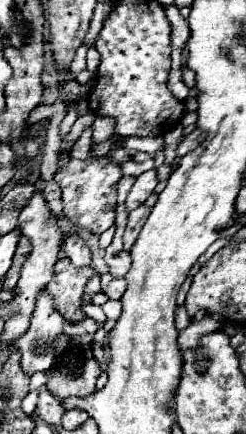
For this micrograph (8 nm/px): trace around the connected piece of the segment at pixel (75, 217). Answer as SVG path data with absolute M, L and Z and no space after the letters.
M108 156L90 158L90 160L74 160L70 158L64 166L58 168L54 180L60 184L62 190L62 204L64 214L70 222L90 230L92 234L102 234L114 224L116 212L116 184L122 178L122 168L118 162L110 160Z

